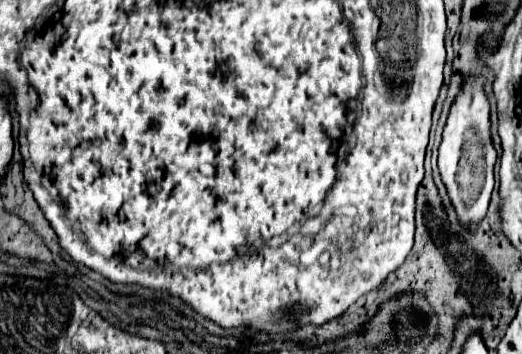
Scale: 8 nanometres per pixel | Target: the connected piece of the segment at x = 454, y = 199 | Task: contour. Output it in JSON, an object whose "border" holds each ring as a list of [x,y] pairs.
{"border":[[[477,78],[475,84],[473,84],[473,80],[467,80],[467,84],[461,88],[459,96],[455,98],[455,102],[451,106],[451,112],[449,112],[449,118],[447,118],[447,124],[445,124],[445,132],[443,132],[443,142],[439,146],[439,174],[441,174],[441,180],[445,184],[447,196],[453,204],[453,208],[455,208],[455,214],[457,214],[457,220],[459,220],[459,232],[463,236],[471,234],[487,214],[489,198],[491,198],[491,192],[493,192],[495,160],[497,160],[497,152],[491,144],[489,104],[487,104],[487,98],[483,94],[483,80]]]}

